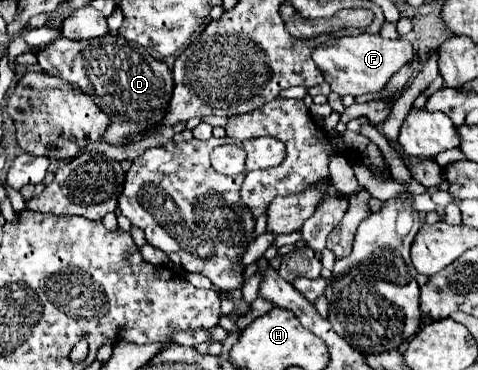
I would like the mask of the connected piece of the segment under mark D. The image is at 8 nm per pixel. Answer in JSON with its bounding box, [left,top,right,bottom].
[36,35,174,145]

